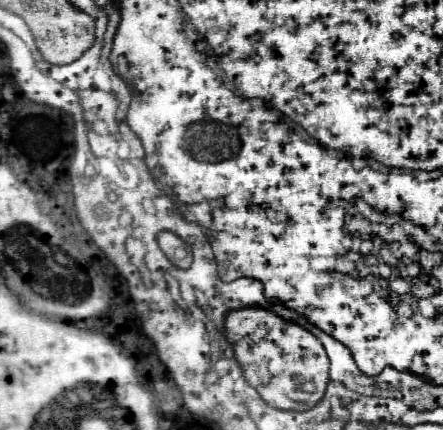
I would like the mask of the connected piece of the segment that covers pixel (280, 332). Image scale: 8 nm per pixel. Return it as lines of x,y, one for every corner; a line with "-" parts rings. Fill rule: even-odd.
248,307
226,315
224,335
234,343
234,353
244,369
246,381
256,387
270,407
306,411
324,397
330,361
322,343
310,331
296,323
286,323
262,307

